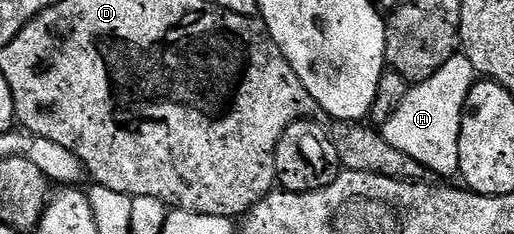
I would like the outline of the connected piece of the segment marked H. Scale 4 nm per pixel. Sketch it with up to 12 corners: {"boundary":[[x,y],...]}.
{"boundary":[[462,55],[412,84],[381,132],[432,174],[459,172]]}

